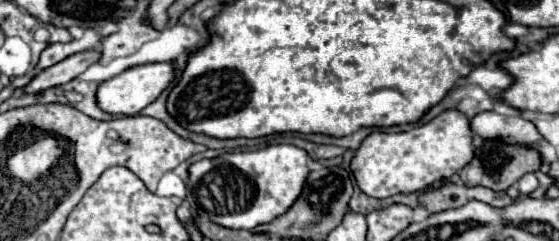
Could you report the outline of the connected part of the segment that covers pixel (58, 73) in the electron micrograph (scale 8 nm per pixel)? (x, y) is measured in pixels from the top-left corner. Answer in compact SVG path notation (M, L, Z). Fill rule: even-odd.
M95 50L77 52L73 56L67 56L65 60L37 72L37 76L31 78L31 82L27 86L17 90L17 94L39 94L39 92L43 92L47 88L67 84L69 80L77 78L85 68L89 68L95 62L97 62L95 60Z

